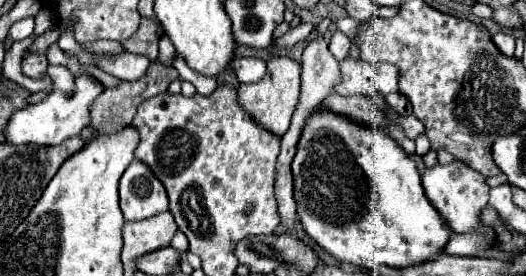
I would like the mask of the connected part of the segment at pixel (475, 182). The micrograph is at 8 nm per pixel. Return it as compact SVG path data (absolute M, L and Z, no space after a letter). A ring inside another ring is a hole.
M453 161L451 165L435 165L427 169L421 177L421 185L425 189L425 195L429 203L439 211L443 221L451 227L451 233L483 233L491 241L495 241L493 227L487 227L479 221L481 211L489 203L489 187L485 185L485 177L467 167L461 161Z

